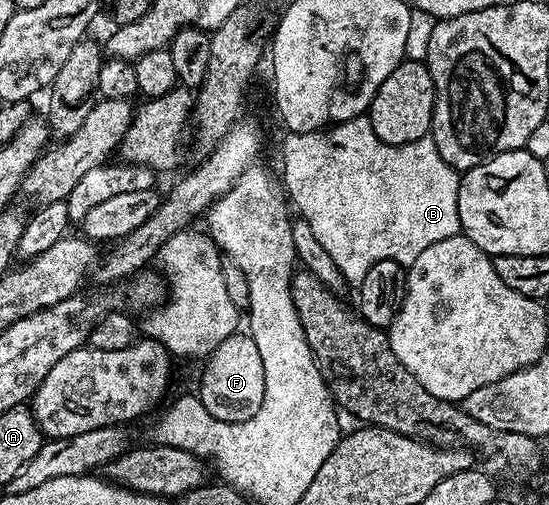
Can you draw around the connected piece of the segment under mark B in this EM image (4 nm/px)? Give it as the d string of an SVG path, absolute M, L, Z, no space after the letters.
M359 117L333 124L320 131L290 133L282 143L282 179L292 202L298 206L297 214L312 225L316 241L324 245L328 257L336 261L351 285L364 281L364 273L376 261L396 261L409 265L436 241L459 234L458 212L459 172L449 167L440 157L429 134L404 145L380 141L372 129L369 118Z

